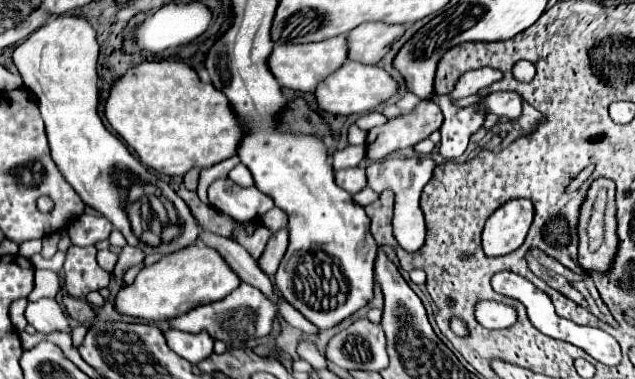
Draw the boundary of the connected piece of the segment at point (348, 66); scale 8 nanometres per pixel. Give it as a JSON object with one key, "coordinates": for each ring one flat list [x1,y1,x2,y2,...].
{"coordinates":[[347,61,341,69,331,73,323,83,317,85,317,105,335,115,353,115,353,113,365,113,375,109,377,105,391,99,399,89,399,83,381,67,377,65,363,65,359,61]]}

